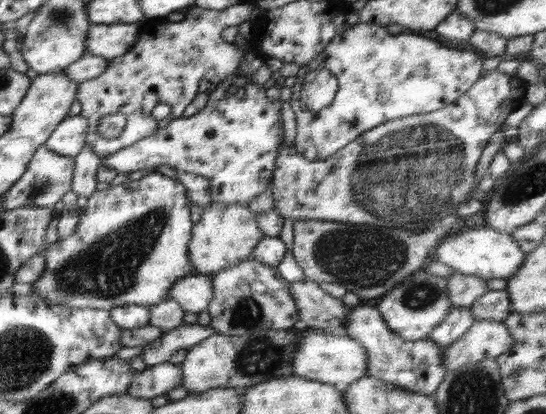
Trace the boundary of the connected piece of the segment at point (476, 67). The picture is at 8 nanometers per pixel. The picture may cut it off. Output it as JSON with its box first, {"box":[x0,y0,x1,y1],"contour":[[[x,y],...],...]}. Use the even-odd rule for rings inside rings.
{"box":[287,22,485,160],"contour":[[[377,22],[353,25],[337,35],[321,53],[313,58],[313,61],[300,66],[299,73],[290,82],[287,95],[291,109],[296,115],[296,137],[293,149],[306,160],[322,160],[357,139],[365,130],[373,129],[393,118],[437,111],[467,93],[479,79],[483,71],[484,59],[485,57],[476,51],[445,47],[435,37],[414,35],[406,30],[398,35],[391,35],[387,27]],[[318,69],[328,69],[336,75],[338,90],[327,107],[312,112],[304,109],[300,104],[300,85],[307,73]]]}

